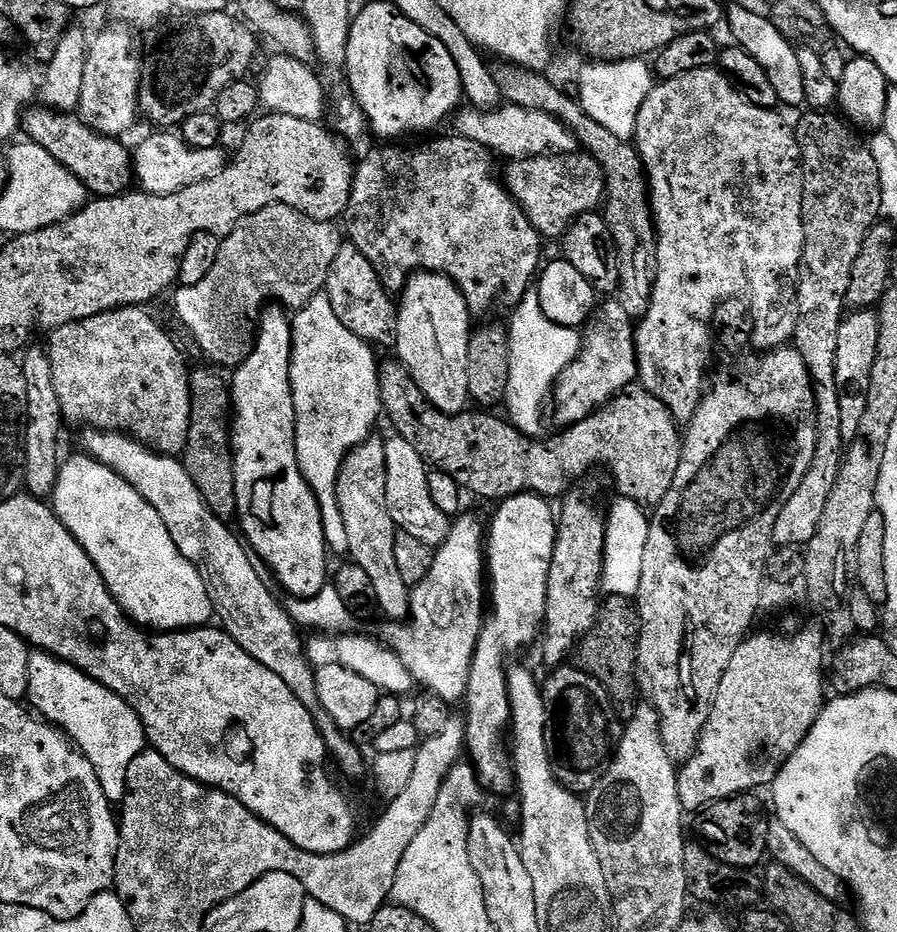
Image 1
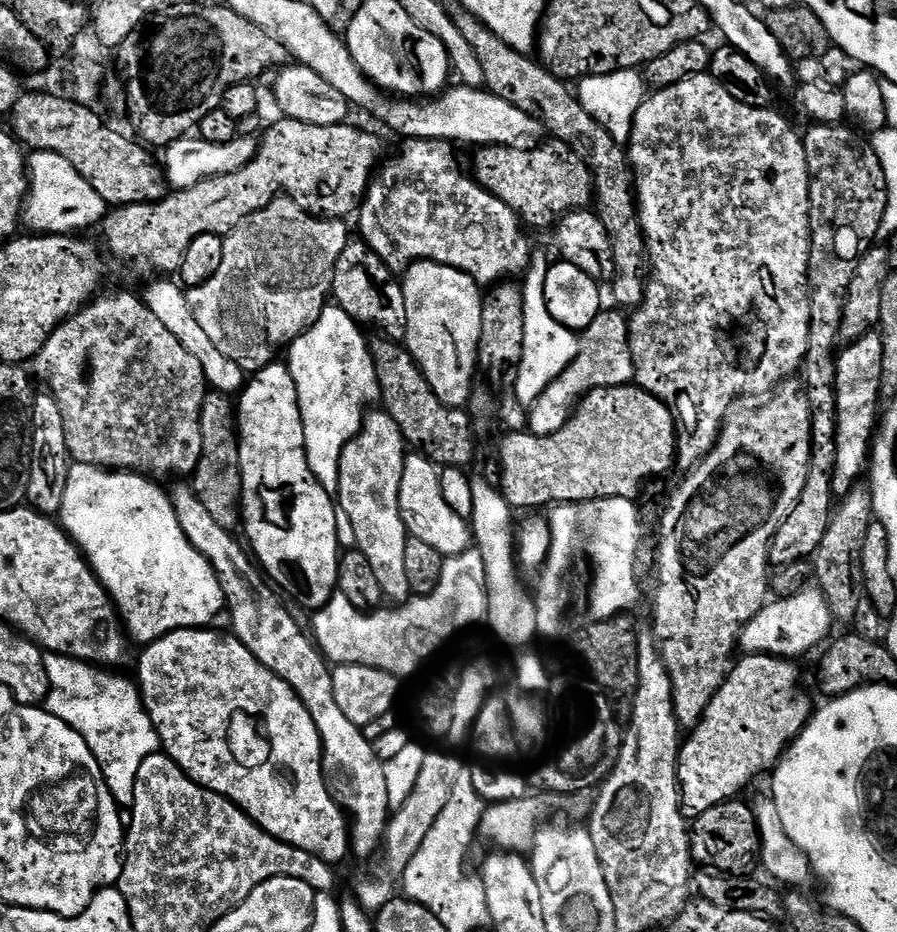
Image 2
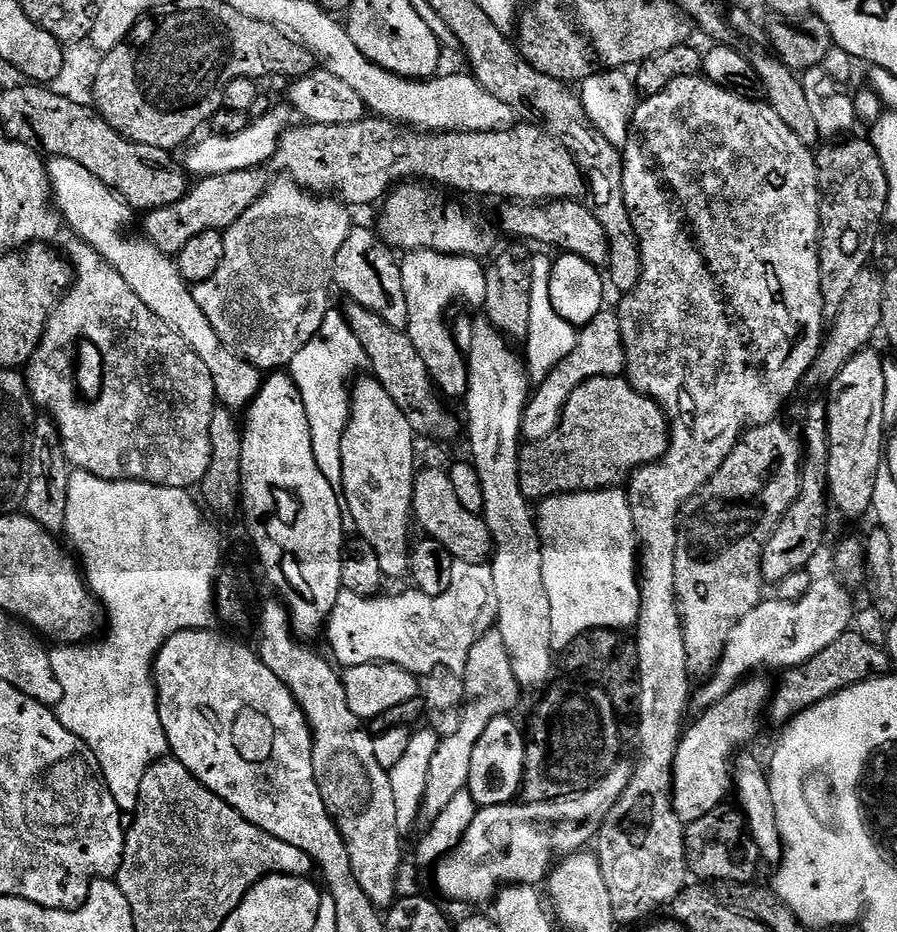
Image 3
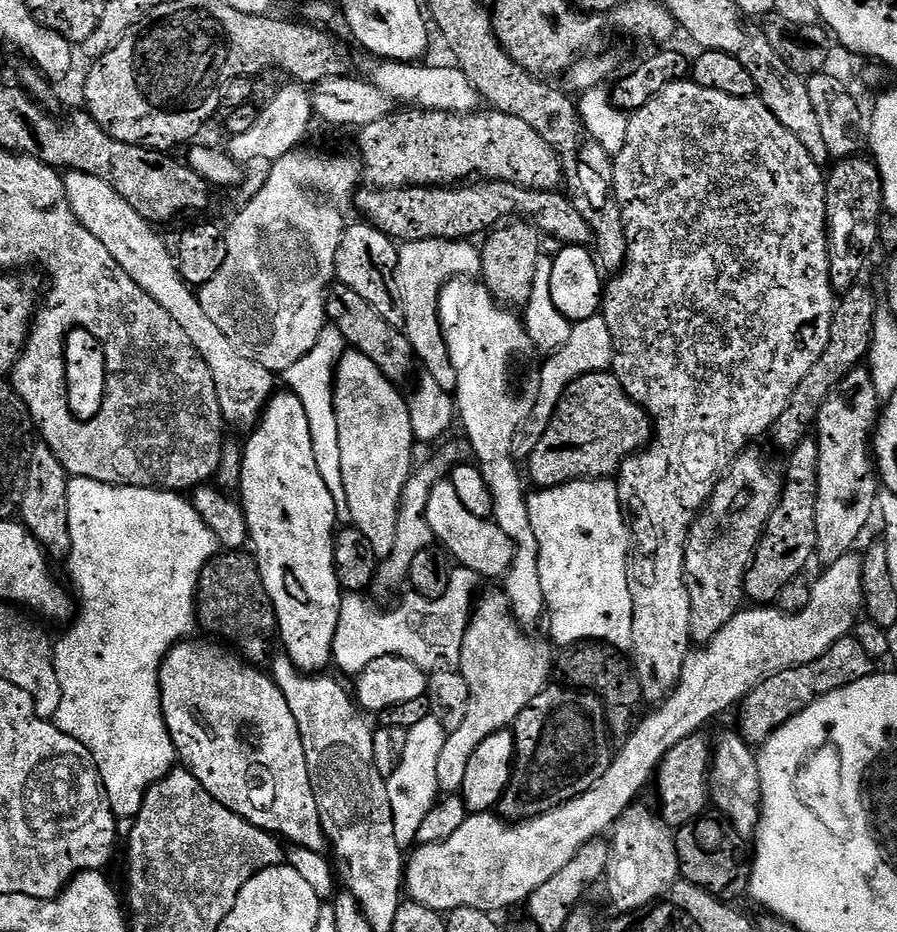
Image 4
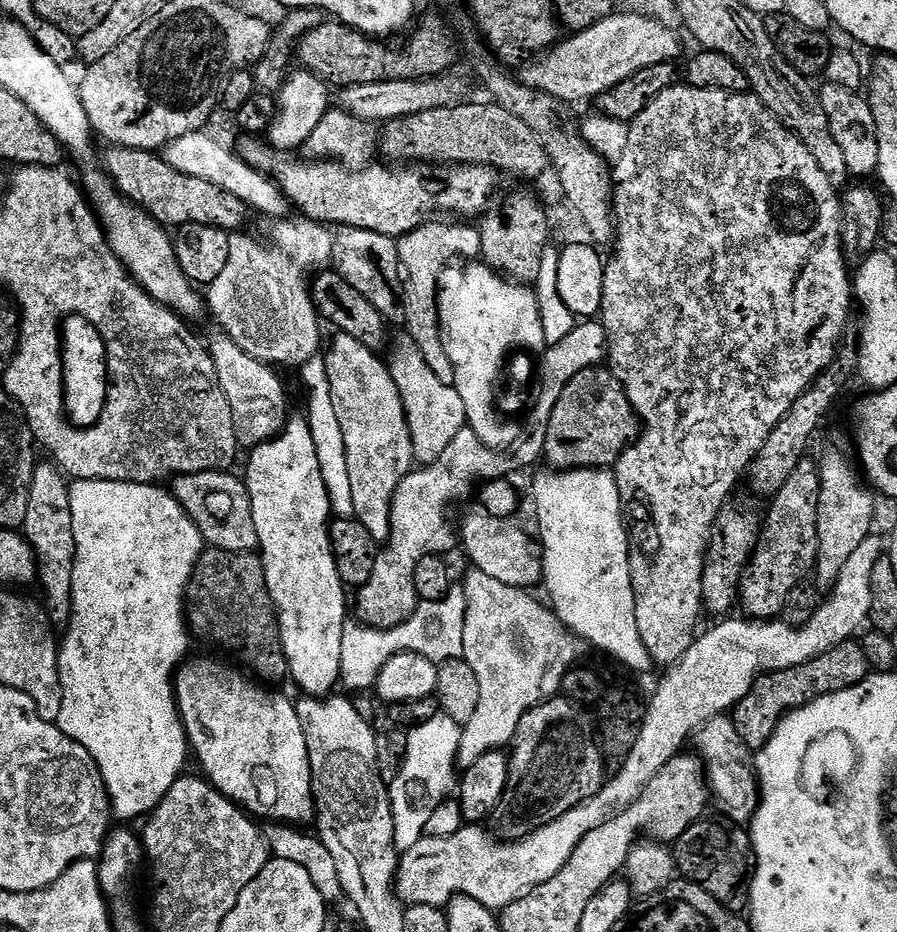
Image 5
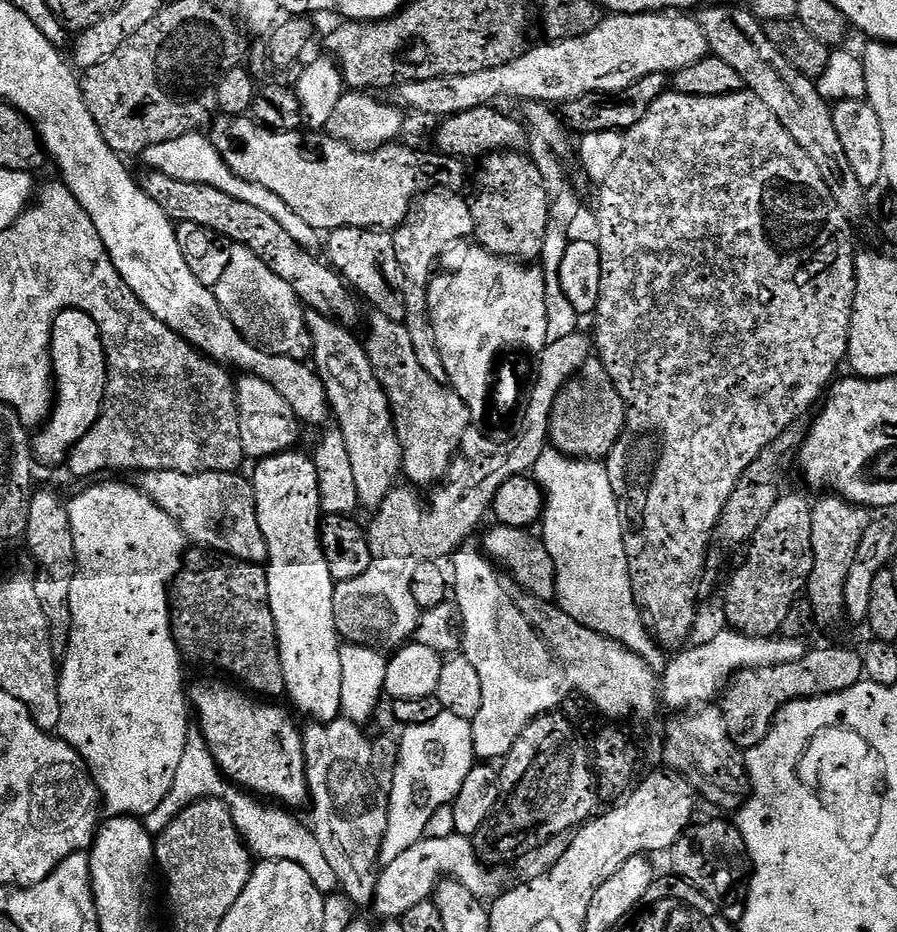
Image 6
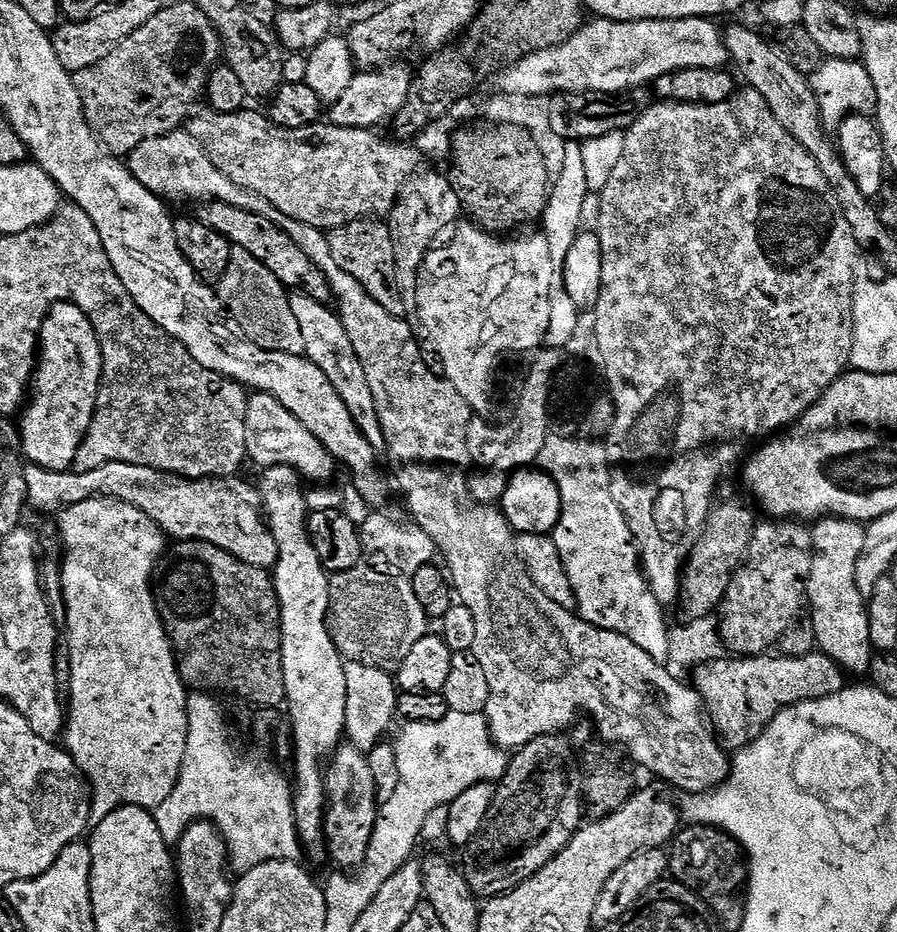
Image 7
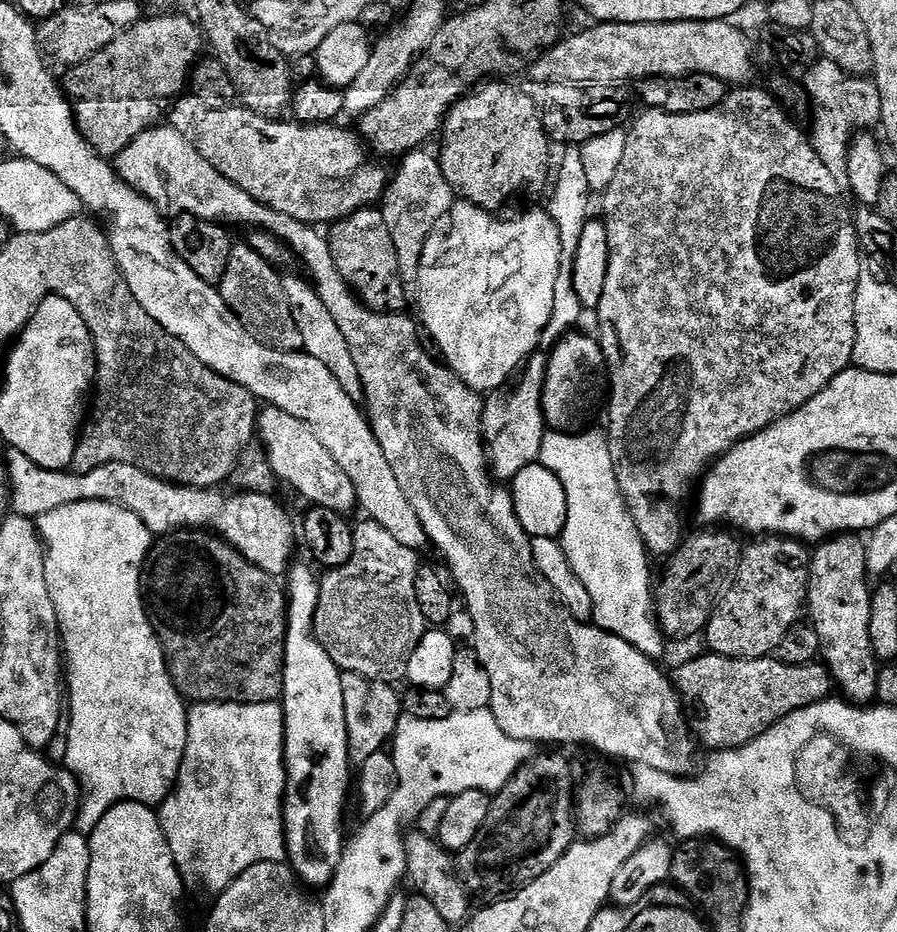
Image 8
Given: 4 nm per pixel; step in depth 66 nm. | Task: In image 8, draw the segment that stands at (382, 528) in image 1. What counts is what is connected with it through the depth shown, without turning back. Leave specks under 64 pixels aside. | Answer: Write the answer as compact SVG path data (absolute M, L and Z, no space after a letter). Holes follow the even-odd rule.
M300 276L283 277L284 292L287 302L289 302L290 311L297 322L298 331L302 334L304 343L303 351L309 356L318 358L334 378L338 378L338 386L350 394L354 401L363 401L364 391L362 390L362 378L358 378L358 366L354 366L354 354L350 354L350 345L346 343L346 338L342 335L342 330L338 330L338 322L334 322L334 314L326 310L326 302L316 293L315 287L308 284Z

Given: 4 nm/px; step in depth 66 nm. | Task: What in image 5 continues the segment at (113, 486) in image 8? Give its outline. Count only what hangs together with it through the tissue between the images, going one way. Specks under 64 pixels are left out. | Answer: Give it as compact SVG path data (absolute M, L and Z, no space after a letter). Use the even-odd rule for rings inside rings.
M228 470L199 472L178 476L171 481L172 497L186 510L186 514L198 526L205 545L222 552L252 554L258 548L258 530L254 530L254 514L250 506L247 483Z

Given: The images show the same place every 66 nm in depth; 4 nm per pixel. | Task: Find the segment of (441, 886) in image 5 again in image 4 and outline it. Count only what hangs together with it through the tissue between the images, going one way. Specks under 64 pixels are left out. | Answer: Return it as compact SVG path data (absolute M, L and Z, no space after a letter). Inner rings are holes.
M849 554L838 558L838 562L827 565L820 577L815 577L810 604L800 613L787 614L776 606L752 606L742 610L713 640L703 645L700 652L693 651L686 658L684 669L680 675L680 681L676 683L671 696L659 706L651 709L652 713L645 715L636 727L635 732L619 745L618 751L613 755L612 765L602 774L602 778L586 794L550 810L546 814L536 816L533 820L509 823L501 820L499 815L492 812L477 812L469 814L450 834L450 838L439 840L437 844L420 844L413 856L407 857L404 865L403 891L407 899L413 904L421 904L430 910L447 914L459 908L477 908L479 912L497 914L503 908L511 904L523 905L528 897L538 890L578 850L591 840L603 837L611 829L621 814L631 804L637 803L640 791L655 777L660 764L666 758L666 754L682 738L690 738L701 731L703 724L711 722L715 716L723 714L727 708L735 709L743 701L745 696L751 694L764 680L765 676L773 676L775 672L781 672L787 668L796 668L799 664L814 662L834 642L838 642L843 636L849 635L858 623L858 615L864 606L864 562L859 555Z

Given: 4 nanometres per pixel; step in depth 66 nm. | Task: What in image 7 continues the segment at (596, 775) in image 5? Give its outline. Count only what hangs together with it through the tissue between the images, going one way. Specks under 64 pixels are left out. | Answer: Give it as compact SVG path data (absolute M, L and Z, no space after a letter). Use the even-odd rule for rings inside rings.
M564 734L539 736L526 746L515 749L509 759L504 777L495 785L496 797L490 806L490 814L486 814L486 822L482 822L482 830L478 830L478 834L474 834L474 838L463 849L462 871L477 898L501 896L503 892L514 890L538 874L546 862L554 859L572 841L582 826L580 815L583 817L586 812L582 769L578 763L577 749L576 752L572 749L566 737Z

